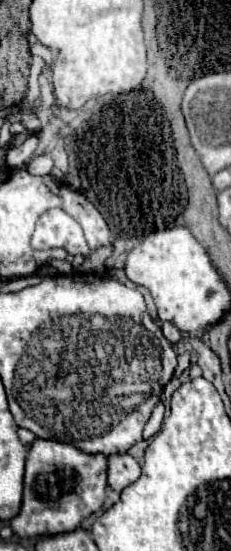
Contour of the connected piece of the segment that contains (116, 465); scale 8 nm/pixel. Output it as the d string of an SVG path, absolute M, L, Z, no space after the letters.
M112 454L108 458L108 484L112 490L124 490L128 484L136 482L140 476L140 466L130 454Z

